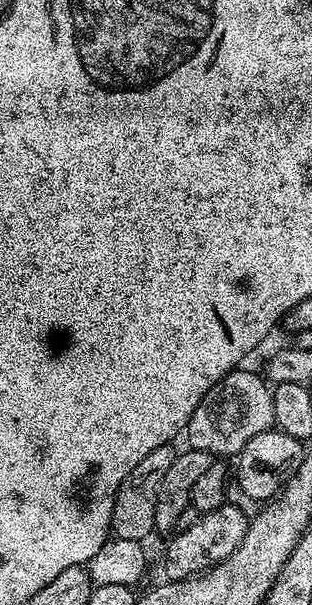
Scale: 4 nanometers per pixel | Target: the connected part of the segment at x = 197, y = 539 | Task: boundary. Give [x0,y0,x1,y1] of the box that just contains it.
[165,503,250,581]

